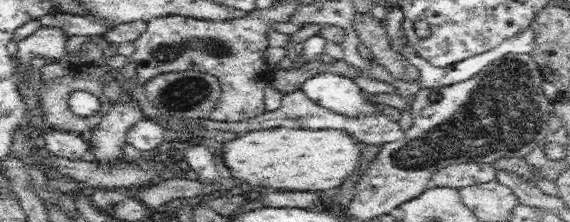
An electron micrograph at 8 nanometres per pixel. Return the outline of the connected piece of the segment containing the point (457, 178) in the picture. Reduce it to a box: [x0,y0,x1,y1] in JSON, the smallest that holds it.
[429,163,496,191]

